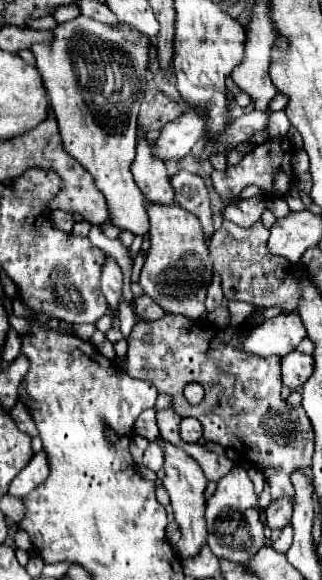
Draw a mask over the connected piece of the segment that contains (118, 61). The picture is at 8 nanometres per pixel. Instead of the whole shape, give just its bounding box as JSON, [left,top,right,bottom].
[30,16,152,236]

